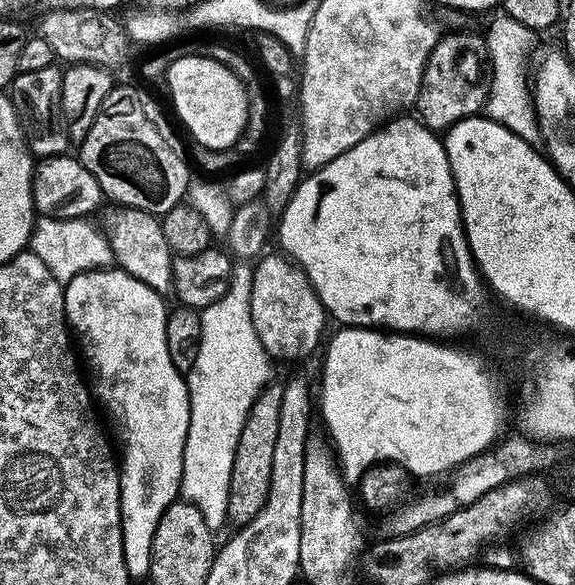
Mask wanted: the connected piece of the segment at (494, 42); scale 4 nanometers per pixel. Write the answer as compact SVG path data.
M503 16L500 19L485 34L487 46L491 50L491 91L487 97L485 114L517 136L535 144L540 141L539 121L535 119L533 86L529 81L528 71L527 74L523 71L527 66L527 45L530 44L533 34L509 17Z

